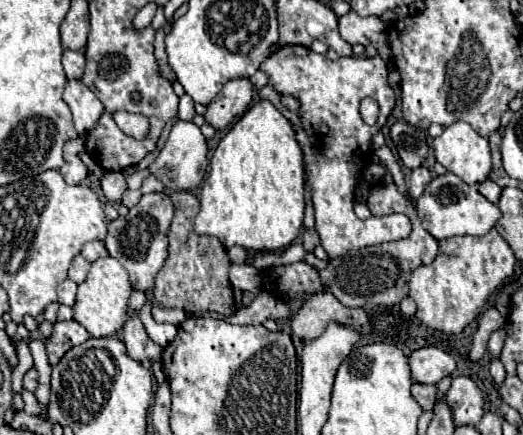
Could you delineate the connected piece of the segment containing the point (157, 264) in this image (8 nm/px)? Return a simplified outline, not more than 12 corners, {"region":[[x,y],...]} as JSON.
{"region":[[145,193],[107,227],[105,245],[139,291],[169,251],[167,193]]}

